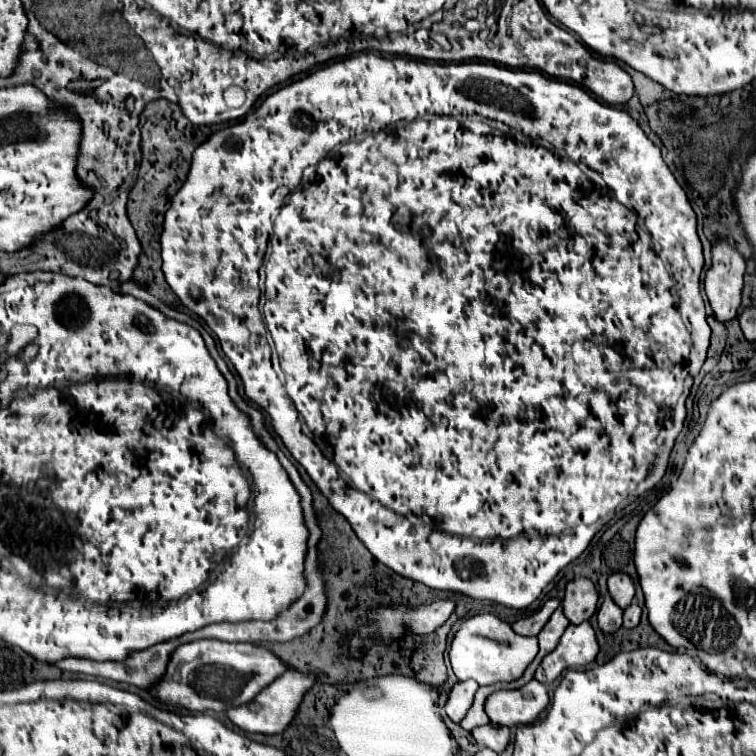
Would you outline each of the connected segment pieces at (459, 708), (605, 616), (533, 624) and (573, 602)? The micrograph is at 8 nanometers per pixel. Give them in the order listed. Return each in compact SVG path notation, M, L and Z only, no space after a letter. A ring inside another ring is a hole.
M459 681L457 685L453 685L449 699L445 703L445 713L449 715L451 721L459 723L465 717L465 713L469 711L469 707L473 703L473 695L475 695L477 687L479 685L475 681Z
M605 597L601 609L597 611L597 625L603 633L615 633L621 627L621 615L623 611L611 601L611 597Z
M549 599L537 613L515 621L515 623L513 623L513 629L515 629L519 635L537 635L537 633L543 629L543 625L549 621L549 617L553 615L553 611L555 611L557 607L559 607L559 599Z
M579 577L567 583L563 611L569 623L577 625L589 621L589 617L595 613L595 605L597 605L597 591L589 579Z

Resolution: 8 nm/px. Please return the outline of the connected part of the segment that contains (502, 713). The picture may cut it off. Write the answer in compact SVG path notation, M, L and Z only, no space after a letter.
M529 681L527 685L513 691L497 691L485 701L485 713L495 725L529 725L539 713L549 705L549 695L545 685L539 681Z

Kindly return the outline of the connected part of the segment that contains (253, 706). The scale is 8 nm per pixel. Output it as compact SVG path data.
M285 671L279 675L271 685L267 685L251 703L245 703L241 707L231 707L227 711L227 717L231 723L235 723L241 731L247 733L263 733L263 735L279 735L285 731L285 727L291 723L303 695L307 689L315 685L315 675L305 675L299 671Z

